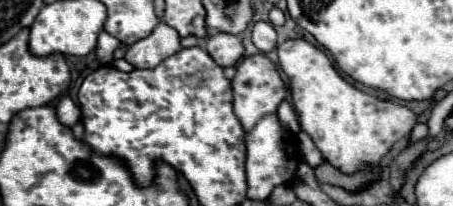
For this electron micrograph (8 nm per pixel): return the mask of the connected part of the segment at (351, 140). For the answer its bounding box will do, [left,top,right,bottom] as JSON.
[277,39,417,173]

